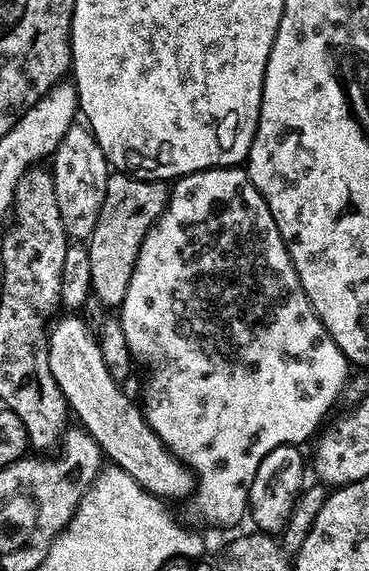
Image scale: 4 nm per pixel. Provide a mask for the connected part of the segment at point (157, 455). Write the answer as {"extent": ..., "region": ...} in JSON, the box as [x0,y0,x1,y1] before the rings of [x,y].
{"extent":[47,314,195,502],"region":[[[63,314],[59,321],[50,325],[47,333],[47,349],[49,350],[49,370],[53,370],[53,378],[57,378],[57,386],[61,386],[61,394],[65,394],[67,407],[73,413],[78,423],[97,442],[99,451],[114,467],[125,470],[129,478],[133,478],[146,492],[152,492],[164,502],[183,500],[195,491],[195,474],[190,468],[172,454],[157,438],[157,434],[149,426],[142,407],[135,404],[122,392],[120,381],[109,374],[109,369],[101,359],[101,346],[93,328],[90,328],[79,314]]]}

